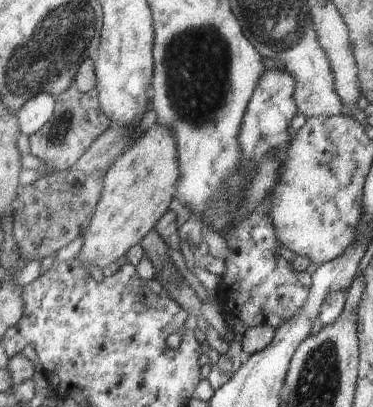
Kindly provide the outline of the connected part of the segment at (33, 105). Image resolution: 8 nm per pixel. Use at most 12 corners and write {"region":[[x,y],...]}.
{"region":[[42,93],[16,114],[20,133],[35,135],[53,117],[55,99]]}

